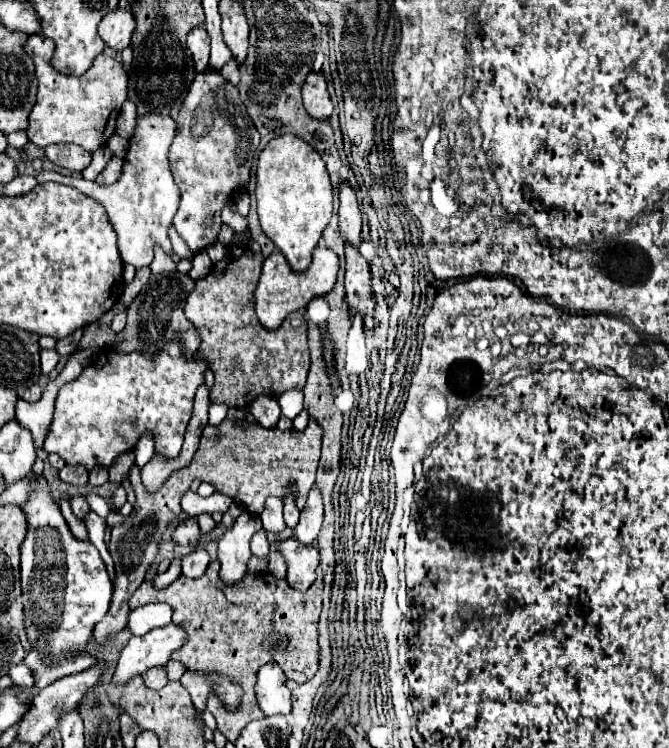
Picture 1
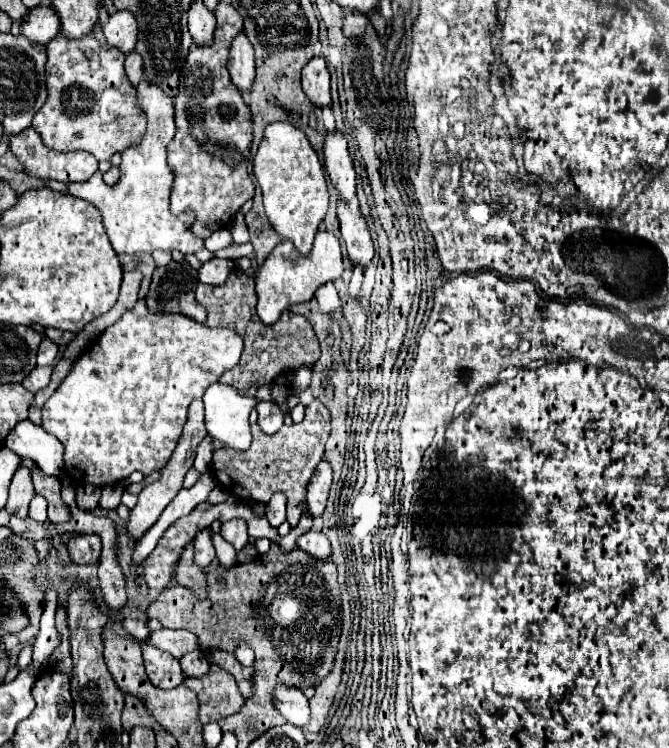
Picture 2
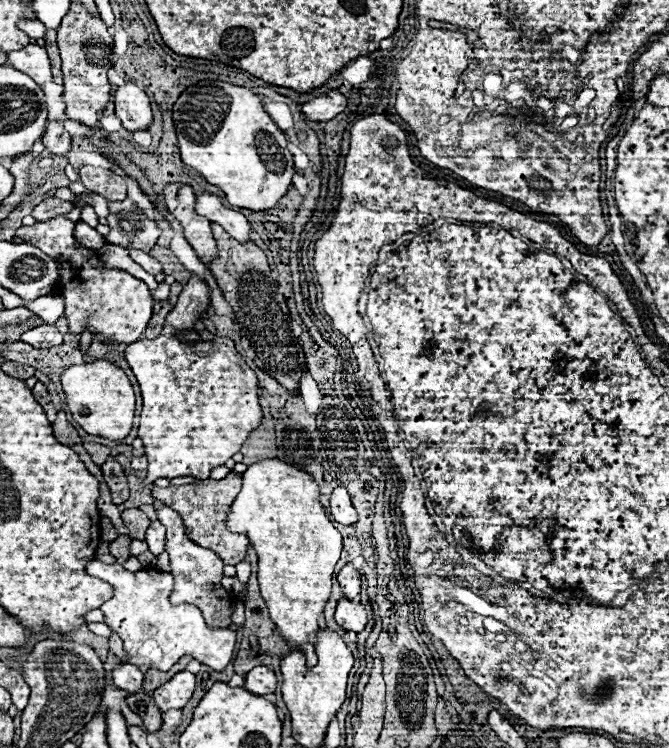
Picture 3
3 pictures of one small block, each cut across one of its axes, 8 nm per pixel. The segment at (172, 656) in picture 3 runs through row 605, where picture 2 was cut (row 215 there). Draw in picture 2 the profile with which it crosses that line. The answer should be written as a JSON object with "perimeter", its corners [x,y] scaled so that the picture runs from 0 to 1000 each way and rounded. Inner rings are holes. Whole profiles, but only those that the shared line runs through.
{"perimeter":[[[212,107],[206,112],[206,139],[218,152],[221,168],[206,198],[188,198],[182,206],[182,233],[170,249],[157,246],[152,231],[143,229],[129,243],[99,243],[108,262],[120,262],[146,275],[161,307],[167,332],[176,340],[227,340],[230,334],[287,340],[305,329],[305,324],[281,313],[281,289],[263,291],[254,286],[254,254],[257,230],[248,219],[248,195],[263,179],[260,136],[245,128],[236,115]]]}

